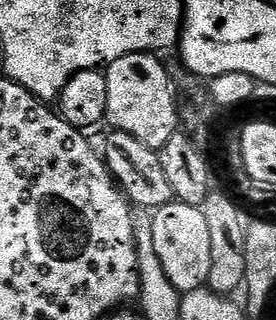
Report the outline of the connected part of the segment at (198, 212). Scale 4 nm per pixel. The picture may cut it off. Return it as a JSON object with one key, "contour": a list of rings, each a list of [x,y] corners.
{"contour":[[[172,201],[163,207],[154,208],[152,215],[155,216],[149,220],[149,226],[153,233],[153,249],[157,257],[161,257],[165,277],[173,281],[180,293],[206,288],[213,256],[209,241],[209,221],[205,221],[203,208]]]}

